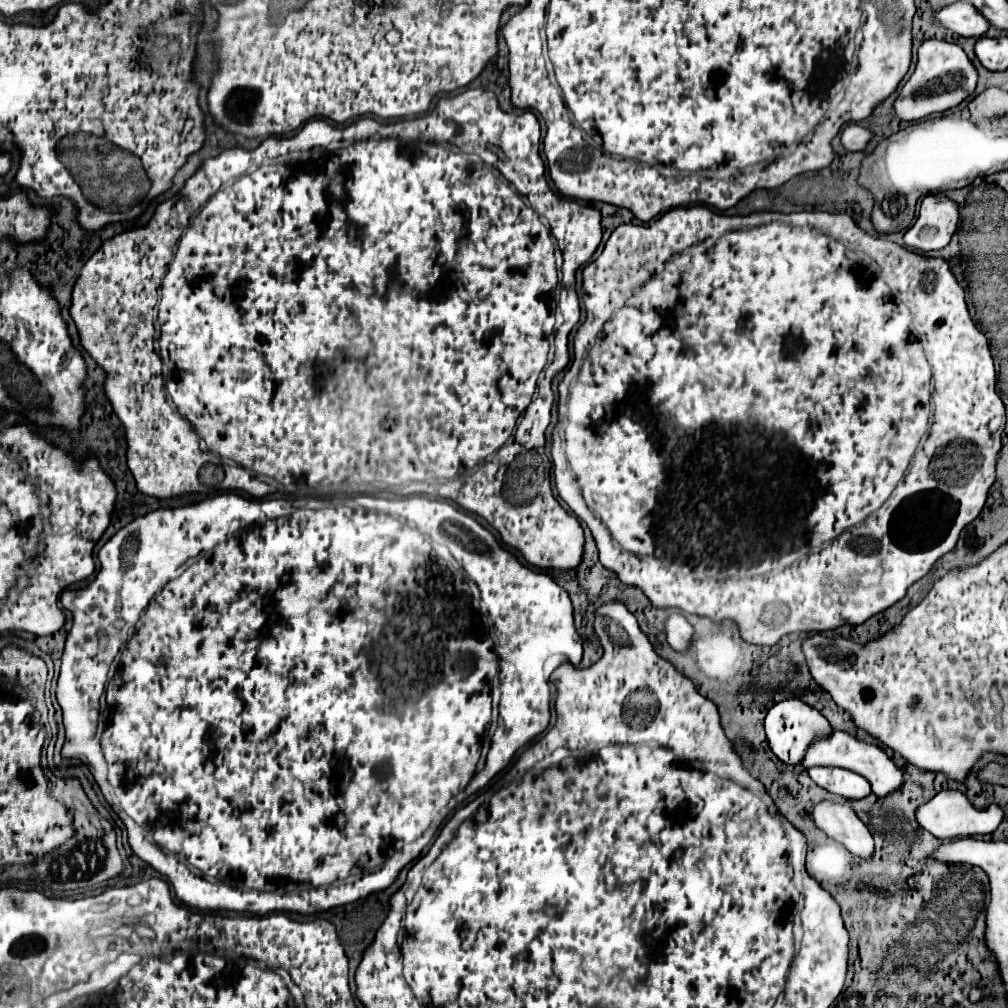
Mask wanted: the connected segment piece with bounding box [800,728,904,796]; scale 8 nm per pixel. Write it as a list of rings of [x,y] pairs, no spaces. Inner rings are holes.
[[[836,728],[832,730],[830,736],[812,740],[812,744],[808,746],[808,752],[804,754],[804,760],[800,764],[804,768],[810,768],[810,766],[840,766],[840,768],[854,770],[856,774],[862,774],[872,784],[872,792],[876,796],[886,796],[888,792],[898,790],[900,784],[904,782],[902,770],[886,756],[886,752],[880,746],[870,744],[870,742],[862,742],[856,736],[852,736],[848,732],[840,732]]]

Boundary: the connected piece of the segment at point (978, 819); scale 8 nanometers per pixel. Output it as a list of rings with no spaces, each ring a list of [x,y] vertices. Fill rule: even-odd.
[[[942,790],[938,792],[934,798],[926,800],[920,810],[916,810],[916,822],[932,832],[936,838],[940,840],[952,840],[952,838],[958,838],[958,836],[976,836],[976,834],[992,834],[998,824],[1002,822],[1002,808],[998,804],[988,804],[984,808],[978,808],[974,806],[968,796],[960,790]]]

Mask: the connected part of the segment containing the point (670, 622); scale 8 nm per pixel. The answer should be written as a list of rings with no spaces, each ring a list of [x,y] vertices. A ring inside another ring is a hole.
[[[670,614],[664,622],[664,632],[668,638],[668,644],[674,650],[686,650],[690,638],[692,638],[692,626],[682,614]]]

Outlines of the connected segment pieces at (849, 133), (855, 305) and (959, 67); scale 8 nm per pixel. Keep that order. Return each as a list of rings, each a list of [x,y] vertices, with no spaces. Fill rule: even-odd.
[[[848,124],[844,128],[844,134],[840,138],[840,144],[848,150],[848,152],[858,152],[858,150],[864,150],[868,146],[872,138],[872,132],[862,128],[860,124]]]
[[[692,206],[692,208],[674,208],[674,210],[670,210],[670,212],[666,212],[666,214],[664,214],[664,216],[660,216],[660,218],[658,218],[658,220],[654,220],[654,222],[652,222],[652,224],[648,224],[648,226],[638,226],[638,224],[622,224],[622,226],[618,226],[618,228],[616,228],[616,230],[614,230],[614,232],[612,232],[612,234],[610,234],[610,238],[608,238],[608,242],[606,242],[606,246],[604,246],[604,250],[602,250],[602,254],[600,254],[600,256],[598,256],[598,258],[596,258],[596,260],[594,260],[594,262],[590,262],[590,264],[588,264],[588,266],[586,266],[586,268],[584,268],[584,270],[582,270],[582,280],[584,280],[584,284],[582,284],[582,300],[584,300],[584,306],[586,306],[586,322],[584,322],[584,324],[582,324],[582,325],[581,325],[581,326],[580,326],[580,327],[579,327],[579,328],[578,328],[578,330],[577,330],[577,332],[576,332],[576,336],[574,336],[574,362],[572,362],[572,366],[570,366],[570,370],[568,370],[568,372],[566,372],[566,376],[564,376],[564,380],[562,380],[562,382],[560,382],[560,384],[559,384],[559,387],[558,387],[558,395],[559,395],[559,399],[558,399],[558,403],[557,403],[557,410],[558,410],[558,417],[559,417],[559,420],[558,420],[558,424],[556,424],[556,428],[554,428],[554,442],[552,442],[552,462],[554,462],[554,482],[556,482],[556,488],[558,488],[558,494],[560,494],[560,498],[562,498],[562,500],[564,500],[564,502],[566,502],[566,504],[568,504],[568,506],[570,506],[570,510],[572,510],[572,512],[574,512],[574,514],[576,514],[576,516],[578,516],[578,518],[579,518],[579,520],[580,520],[580,521],[582,521],[582,522],[584,522],[584,523],[585,523],[585,524],[587,524],[587,526],[588,526],[588,528],[589,528],[589,529],[590,529],[590,532],[592,532],[592,536],[594,536],[594,540],[596,540],[596,546],[598,546],[598,552],[600,552],[600,562],[602,562],[602,564],[604,564],[604,566],[606,566],[606,568],[608,568],[608,570],[612,570],[612,572],[616,572],[616,574],[618,574],[618,578],[620,578],[620,580],[622,580],[622,582],[624,582],[624,584],[632,584],[632,586],[638,586],[638,588],[642,588],[642,592],[644,592],[644,594],[646,594],[646,596],[648,596],[648,598],[650,598],[650,602],[652,602],[652,604],[654,604],[654,606],[658,606],[658,608],[678,608],[678,610],[684,610],[684,612],[690,612],[690,614],[698,614],[698,616],[708,616],[708,618],[712,618],[712,620],[726,620],[726,618],[730,618],[730,620],[734,620],[734,622],[738,622],[738,626],[740,626],[740,634],[742,634],[742,638],[744,638],[744,640],[746,640],[746,642],[750,642],[750,644],[758,644],[758,646],[772,646],[772,644],[776,644],[776,642],[778,642],[778,640],[780,640],[780,638],[782,638],[782,636],[786,636],[786,634],[800,634],[800,632],[824,632],[824,630],[834,630],[834,628],[838,628],[838,626],[842,626],[842,624],[862,624],[862,622],[866,622],[866,620],[868,620],[868,618],[870,618],[870,616],[874,616],[874,614],[878,614],[878,612],[882,612],[882,610],[886,610],[886,608],[890,608],[890,606],[892,606],[892,604],[896,604],[896,602],[898,602],[898,600],[902,600],[902,598],[904,598],[904,594],[906,594],[906,590],[908,590],[908,588],[910,588],[910,586],[912,586],[912,584],[914,584],[914,582],[918,582],[918,580],[920,580],[920,578],[922,578],[922,576],[926,576],[926,574],[928,574],[928,570],[930,570],[930,568],[932,568],[932,564],[934,564],[934,562],[936,562],[936,560],[938,560],[938,558],[940,558],[940,556],[944,556],[944,554],[946,554],[946,552],[950,552],[950,550],[952,550],[952,548],[954,548],[954,546],[956,546],[956,540],[958,540],[958,536],[960,536],[960,532],[962,532],[962,528],[964,528],[964,526],[968,526],[968,524],[970,524],[970,522],[972,522],[972,520],[974,520],[974,518],[976,518],[976,516],[978,516],[978,514],[980,514],[980,510],[982,510],[982,506],[984,506],[984,502],[986,502],[986,496],[988,496],[988,488],[990,488],[990,486],[992,486],[992,484],[994,484],[994,470],[996,470],[996,456],[998,456],[998,452],[1000,452],[1000,434],[1002,434],[1002,430],[1004,430],[1004,422],[1006,422],[1006,416],[1004,416],[1004,404],[1002,404],[1002,400],[1000,400],[1000,396],[998,396],[998,394],[996,394],[996,372],[994,372],[994,362],[992,362],[992,356],[990,356],[990,350],[988,350],[988,340],[986,340],[986,336],[984,336],[984,334],[982,334],[982,332],[980,332],[980,330],[978,330],[978,328],[976,328],[976,326],[974,326],[974,322],[972,322],[972,318],[970,318],[970,314],[968,314],[968,306],[966,306],[966,300],[964,300],[964,290],[962,290],[962,288],[960,288],[960,286],[958,286],[958,284],[956,284],[956,278],[952,278],[952,270],[950,270],[950,266],[948,266],[948,262],[944,262],[944,260],[940,260],[940,258],[930,258],[930,256],[924,256],[924,254],[916,254],[916,252],[912,252],[912,250],[908,250],[908,248],[902,248],[902,246],[898,246],[898,244],[894,244],[894,242],[888,242],[888,240],[882,240],[882,238],[872,238],[872,236],[868,236],[868,234],[866,234],[866,232],[862,232],[862,230],[860,230],[860,228],[858,228],[858,226],[856,226],[856,224],[854,224],[854,220],[852,220],[852,218],[850,218],[850,216],[848,216],[848,214],[828,214],[828,212],[798,212],[798,214],[772,214],[772,212],[762,212],[762,214],[750,214],[750,216],[724,216],[724,214],[718,214],[718,212],[714,212],[714,210],[710,210],[710,208],[706,208],[706,206]],[[928,428],[930,428],[930,434],[928,434],[928,446],[930,446],[930,448],[934,448],[934,462],[932,462],[932,460],[930,460],[930,462],[928,462],[928,468],[910,468],[910,462],[912,462],[912,456],[914,456],[914,452],[916,452],[916,448],[918,448],[918,442],[920,442],[920,438],[922,438],[922,436],[924,436],[924,434],[926,434],[926,432],[928,432]]]
[[[936,38],[924,40],[918,48],[916,70],[898,92],[898,98],[894,102],[894,112],[904,122],[914,122],[930,114],[942,114],[958,106],[962,100],[966,100],[974,92],[976,80],[978,80],[976,68],[972,66],[966,52],[958,44]]]

